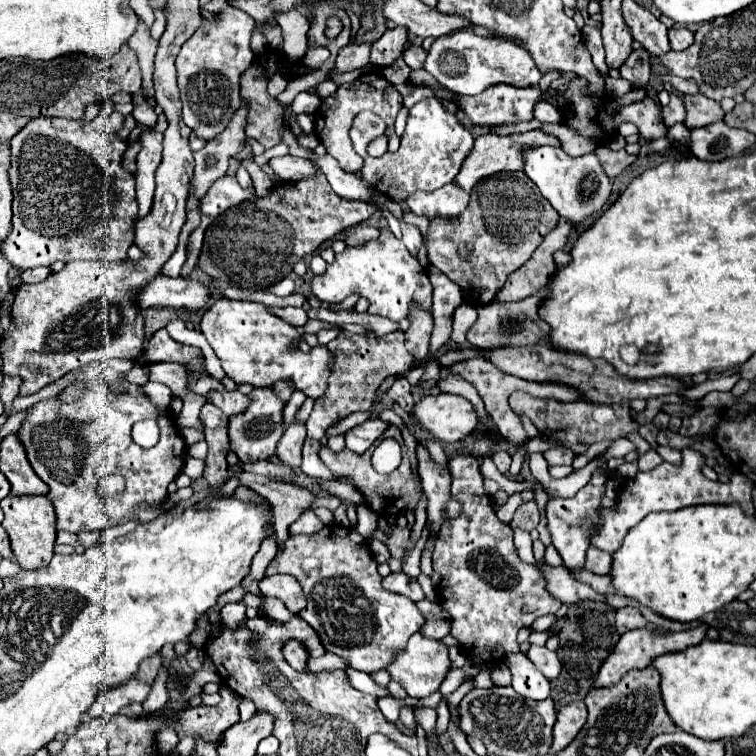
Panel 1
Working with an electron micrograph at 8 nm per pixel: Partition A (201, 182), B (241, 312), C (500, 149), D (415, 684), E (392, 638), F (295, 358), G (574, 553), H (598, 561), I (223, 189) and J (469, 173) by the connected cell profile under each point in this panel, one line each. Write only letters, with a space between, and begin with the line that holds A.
A
B F
C J
D
E
G
H
I

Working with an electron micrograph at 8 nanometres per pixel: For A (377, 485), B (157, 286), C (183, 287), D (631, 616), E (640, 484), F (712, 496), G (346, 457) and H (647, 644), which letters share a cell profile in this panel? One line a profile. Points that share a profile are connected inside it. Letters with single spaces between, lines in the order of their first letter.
A G
B C
D
E F
H

